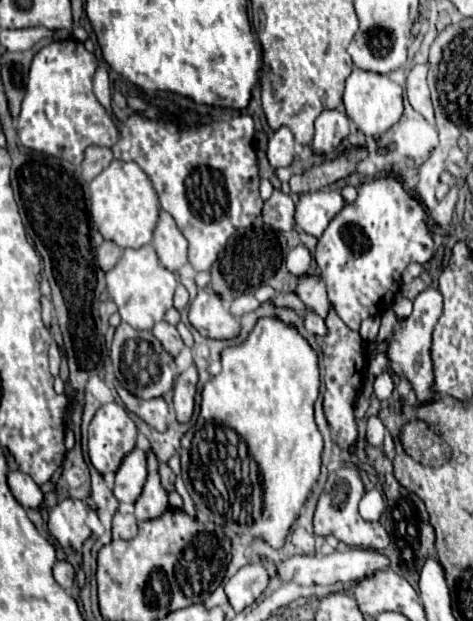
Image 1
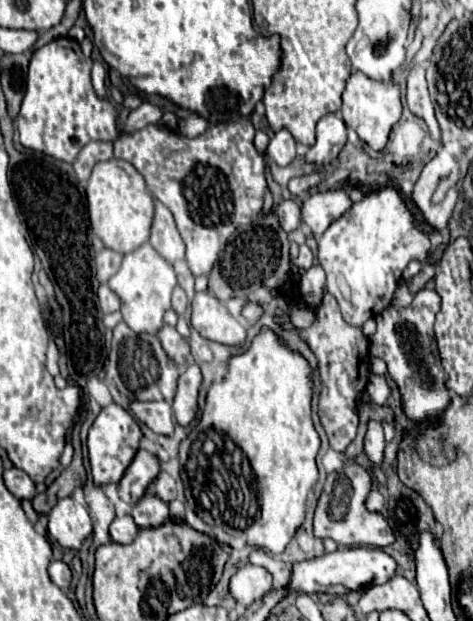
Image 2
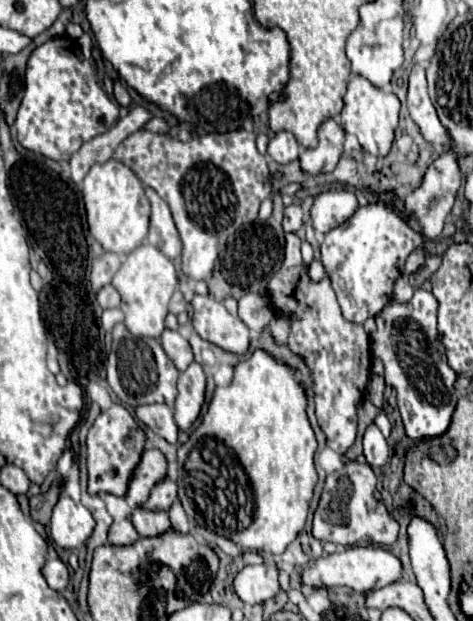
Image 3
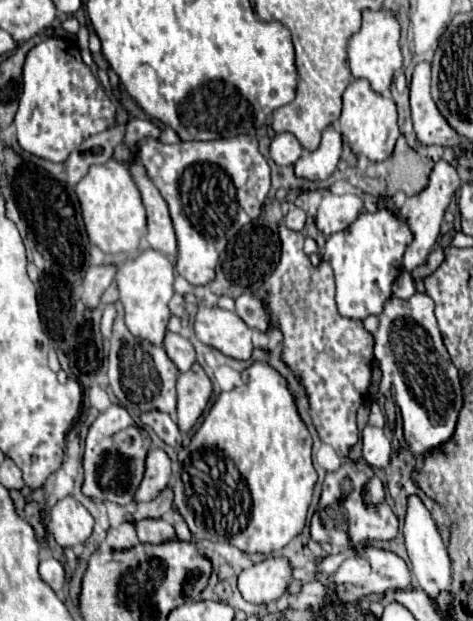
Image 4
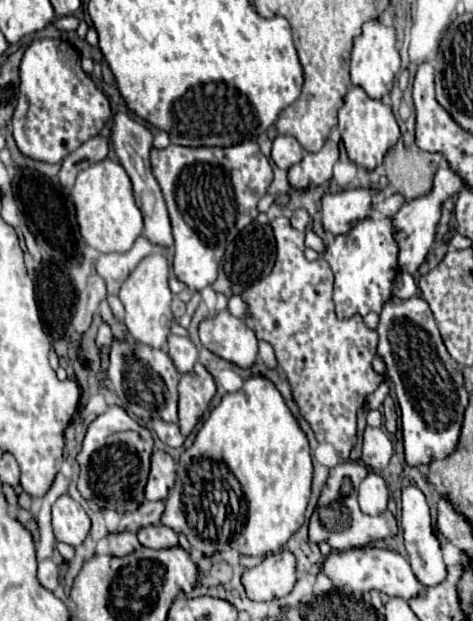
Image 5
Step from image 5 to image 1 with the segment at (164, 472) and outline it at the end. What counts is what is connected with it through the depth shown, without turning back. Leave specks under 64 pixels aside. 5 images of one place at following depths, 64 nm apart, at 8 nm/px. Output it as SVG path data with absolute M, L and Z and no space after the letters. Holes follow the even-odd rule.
M134 448L124 460L122 466L116 472L116 486L114 486L114 496L120 502L134 504L136 498L140 496L144 482L148 476L148 462L146 462L146 452L140 448Z

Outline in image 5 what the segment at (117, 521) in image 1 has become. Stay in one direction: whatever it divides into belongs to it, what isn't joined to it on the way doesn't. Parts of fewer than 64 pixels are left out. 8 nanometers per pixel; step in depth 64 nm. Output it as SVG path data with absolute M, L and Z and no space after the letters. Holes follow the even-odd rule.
M110 532L108 534L108 548L110 548L112 556L128 556L138 546L140 546L140 542L136 540L136 534L132 534L132 532L120 532L120 534Z

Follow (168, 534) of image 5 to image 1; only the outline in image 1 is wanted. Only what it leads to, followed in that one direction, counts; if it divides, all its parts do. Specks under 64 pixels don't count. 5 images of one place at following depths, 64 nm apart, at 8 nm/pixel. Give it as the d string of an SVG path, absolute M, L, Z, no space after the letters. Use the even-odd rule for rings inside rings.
M152 452L148 454L148 468L150 468L150 472L148 472L146 486L140 494L140 498L136 500L136 510L134 510L134 516L138 522L154 520L156 516L162 516L168 510L168 494L160 486L158 462Z

